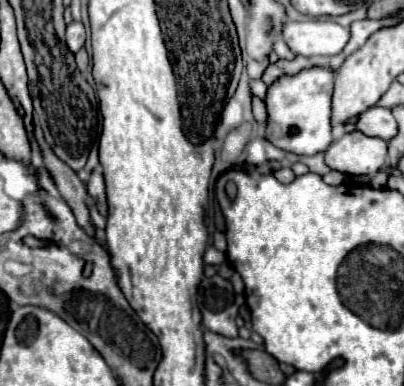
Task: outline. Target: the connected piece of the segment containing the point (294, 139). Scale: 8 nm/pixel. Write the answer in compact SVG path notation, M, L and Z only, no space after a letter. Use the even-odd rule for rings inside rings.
M315 65L301 71L295 77L281 77L267 91L267 139L283 149L297 155L315 155L325 151L331 141L331 95L333 95L333 73L327 67Z

